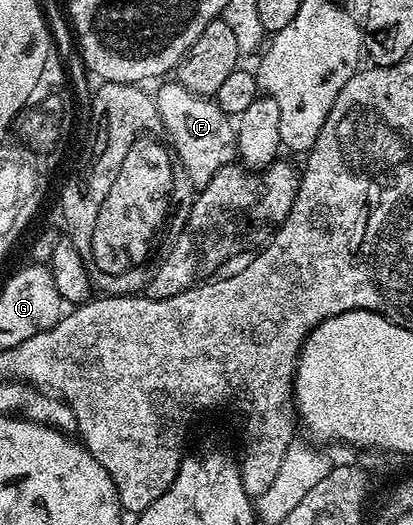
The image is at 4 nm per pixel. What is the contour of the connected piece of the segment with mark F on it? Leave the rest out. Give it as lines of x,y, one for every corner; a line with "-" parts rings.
179,82
171,83
162,85
154,92
162,132
170,141
171,151
179,167
180,164
184,167
185,174
196,186
203,186
210,182
210,178
214,178
214,174
218,174
218,170
222,170
222,166
237,159
237,125
233,117
224,112
215,99
191,92

